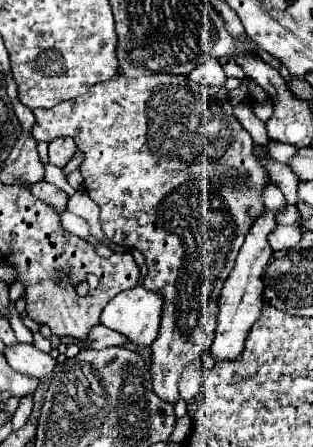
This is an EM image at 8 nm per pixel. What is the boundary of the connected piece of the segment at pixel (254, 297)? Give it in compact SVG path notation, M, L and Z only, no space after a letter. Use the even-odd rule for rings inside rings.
M269 184L265 188L265 194L263 194L263 200L265 200L265 206L267 206L267 214L263 214L263 218L257 218L251 232L247 234L245 238L245 244L237 256L237 262L235 262L235 270L231 272L231 276L227 278L223 290L221 290L221 300L219 300L219 322L217 322L217 334L215 334L215 340L213 340L213 356L215 360L235 360L241 352L243 352L243 346L245 346L245 338L251 330L251 326L255 324L255 320L259 318L261 314L261 308L263 308L263 282L261 282L261 274L265 270L265 266L269 264L271 260L271 246L267 242L267 234L271 230L275 230L275 214L285 210L285 198L281 194L281 190L275 186L275 184Z

